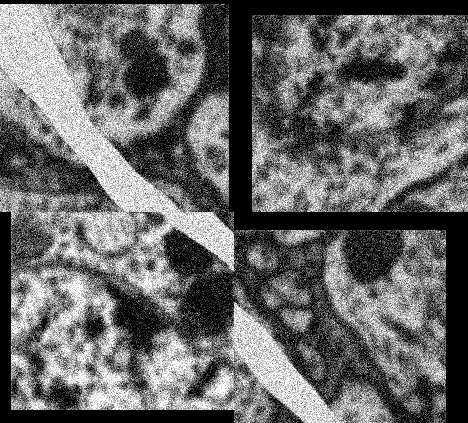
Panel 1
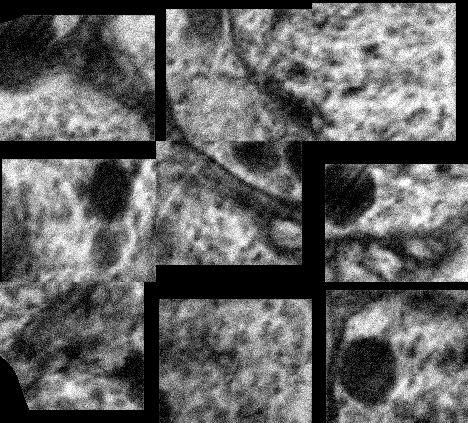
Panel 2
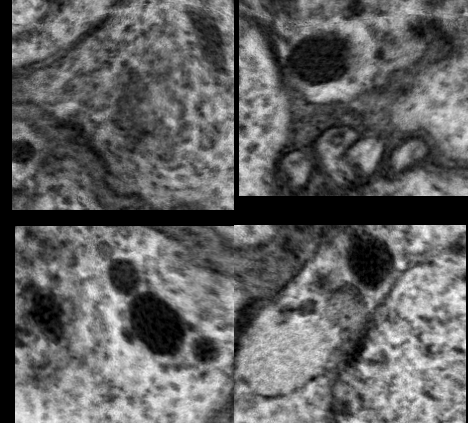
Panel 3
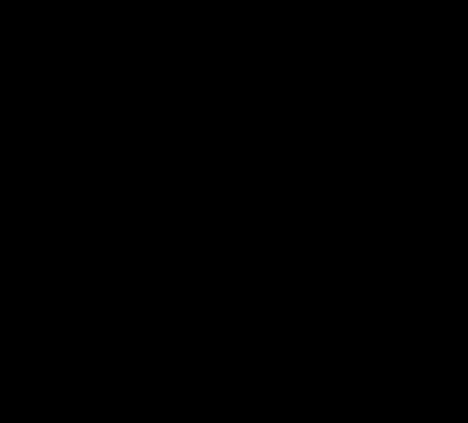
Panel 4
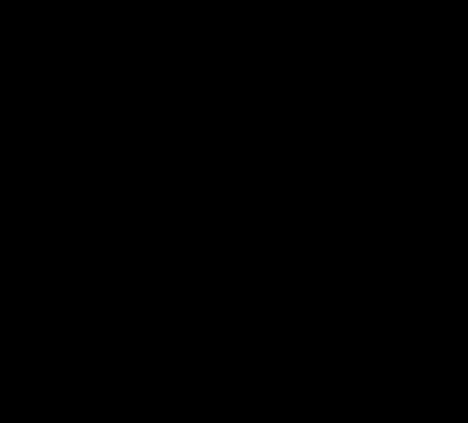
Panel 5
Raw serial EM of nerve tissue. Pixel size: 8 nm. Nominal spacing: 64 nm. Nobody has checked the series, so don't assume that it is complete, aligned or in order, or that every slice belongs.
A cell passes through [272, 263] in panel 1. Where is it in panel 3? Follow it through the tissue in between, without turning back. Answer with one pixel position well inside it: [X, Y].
[296, 165]

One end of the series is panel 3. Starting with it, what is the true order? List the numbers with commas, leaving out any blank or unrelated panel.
3, 2, 1

